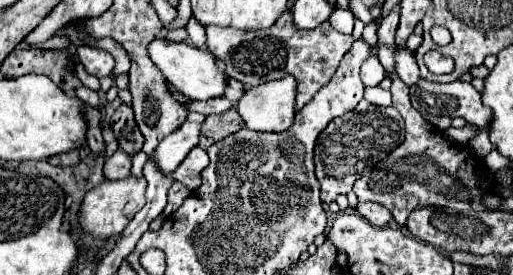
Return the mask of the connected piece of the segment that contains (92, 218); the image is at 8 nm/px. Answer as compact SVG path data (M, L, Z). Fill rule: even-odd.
M127 176L125 180L105 180L101 186L87 192L79 216L81 226L103 240L109 238L111 234L123 232L123 228L133 220L133 216L145 206L145 188L147 188L145 178Z

